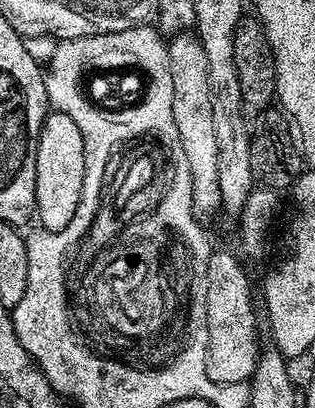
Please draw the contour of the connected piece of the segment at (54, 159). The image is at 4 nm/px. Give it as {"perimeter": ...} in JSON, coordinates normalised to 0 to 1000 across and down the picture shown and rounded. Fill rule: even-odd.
{"perimeter":[[[162,270],[133,299],[114,355],[114,537],[149,566],[187,566],[241,532],[254,473],[267,463],[267,336],[254,306],[216,277]]]}

